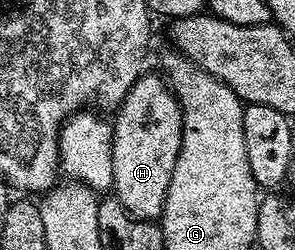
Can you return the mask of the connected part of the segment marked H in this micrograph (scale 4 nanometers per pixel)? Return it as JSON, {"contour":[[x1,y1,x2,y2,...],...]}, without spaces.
{"contour":[[145,73,126,93,112,123,112,186,114,197,136,219,159,220,174,161,182,145,184,112,159,74]]}

